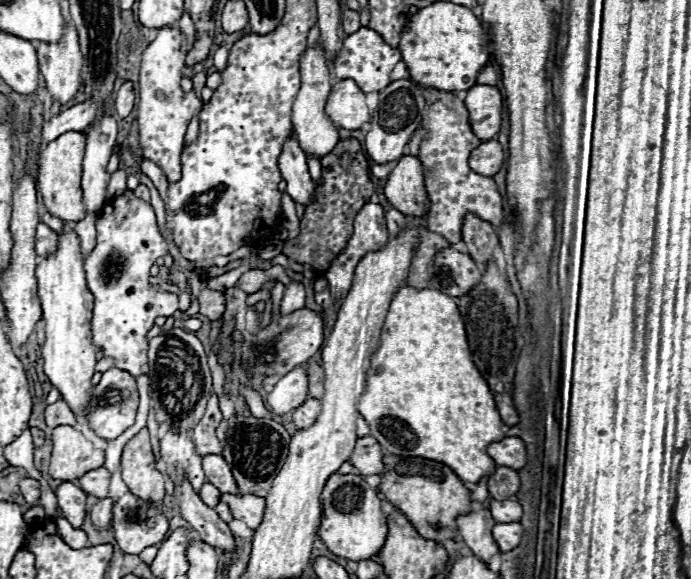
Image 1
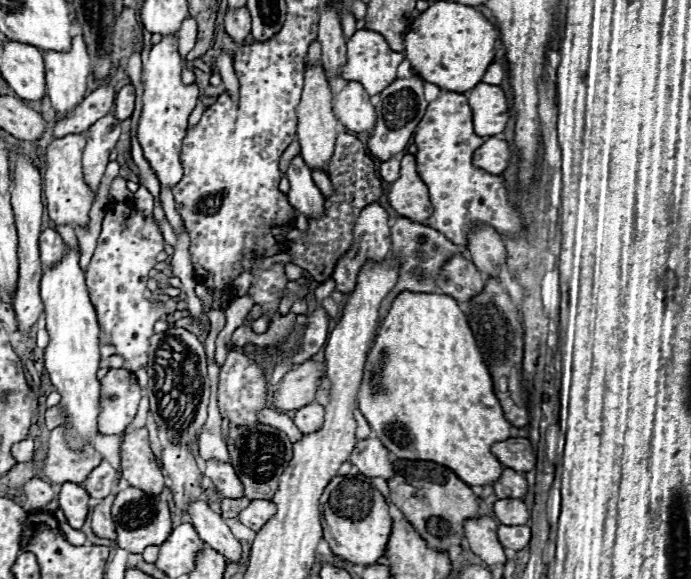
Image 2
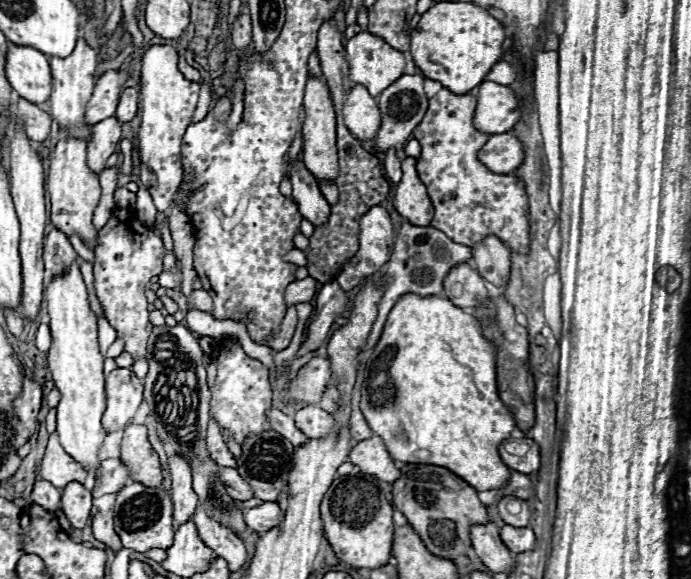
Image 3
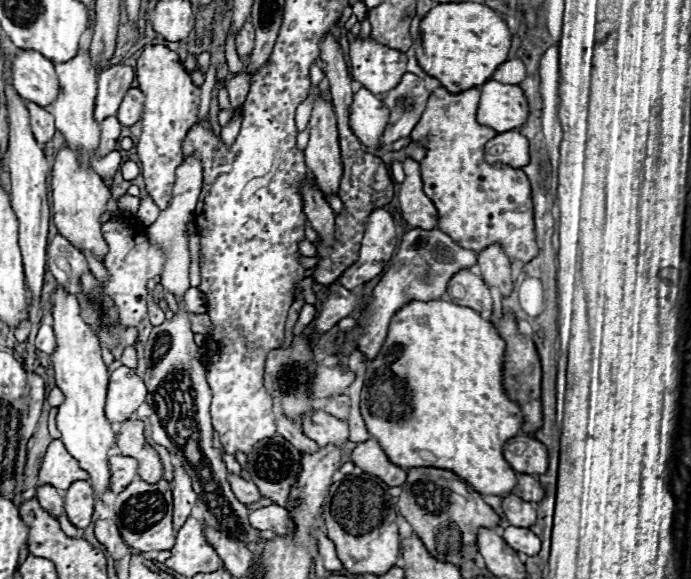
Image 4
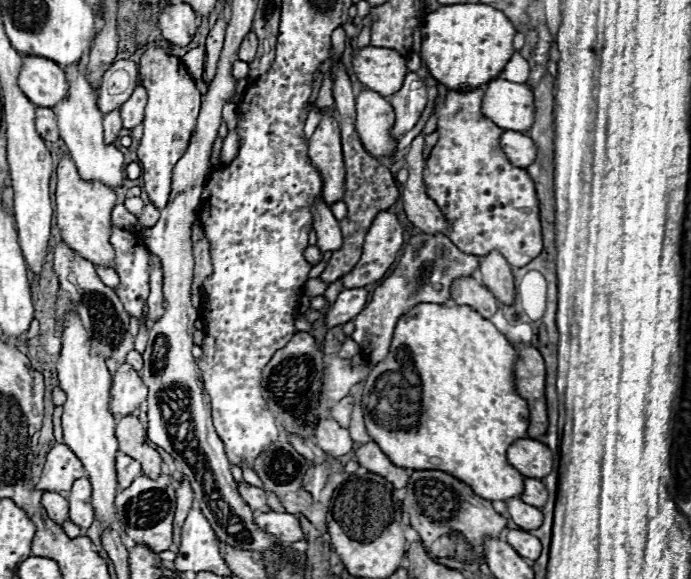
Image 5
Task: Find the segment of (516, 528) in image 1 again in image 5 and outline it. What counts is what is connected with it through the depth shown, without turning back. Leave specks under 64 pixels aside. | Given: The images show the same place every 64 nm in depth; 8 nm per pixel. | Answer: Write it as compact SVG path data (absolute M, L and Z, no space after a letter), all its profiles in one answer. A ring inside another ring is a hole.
M508 530L506 542L522 556L528 560L536 560L542 552L542 544L536 536L528 534L526 530Z

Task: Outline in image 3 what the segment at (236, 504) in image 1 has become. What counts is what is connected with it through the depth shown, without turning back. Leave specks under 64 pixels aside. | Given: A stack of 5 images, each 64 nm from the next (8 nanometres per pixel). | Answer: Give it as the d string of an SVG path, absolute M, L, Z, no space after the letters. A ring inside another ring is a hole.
M264 502L262 506L256 506L256 508L250 508L244 512L244 520L248 524L250 530L254 532L268 532L272 530L274 526L280 526L282 522L282 510L276 502Z

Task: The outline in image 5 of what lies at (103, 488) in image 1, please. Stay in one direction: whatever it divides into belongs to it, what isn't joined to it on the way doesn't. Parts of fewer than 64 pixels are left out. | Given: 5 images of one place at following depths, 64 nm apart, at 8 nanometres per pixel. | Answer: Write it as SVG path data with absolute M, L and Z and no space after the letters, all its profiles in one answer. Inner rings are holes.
M118 454L116 456L116 472L118 472L118 490L124 490L132 484L136 474L142 474L142 466L134 458L130 458L126 454Z

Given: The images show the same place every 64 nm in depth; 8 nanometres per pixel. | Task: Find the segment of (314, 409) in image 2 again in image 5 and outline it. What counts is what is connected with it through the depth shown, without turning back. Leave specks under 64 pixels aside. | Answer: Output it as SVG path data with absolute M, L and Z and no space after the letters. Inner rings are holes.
M320 420L316 424L314 436L316 436L316 444L324 452L330 452L334 458L348 454L354 446L354 440L350 438L348 430L344 430L336 420Z

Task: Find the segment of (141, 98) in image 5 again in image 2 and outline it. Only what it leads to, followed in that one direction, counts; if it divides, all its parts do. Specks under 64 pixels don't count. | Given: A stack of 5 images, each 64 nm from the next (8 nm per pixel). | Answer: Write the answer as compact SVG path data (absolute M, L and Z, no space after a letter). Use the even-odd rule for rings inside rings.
M128 84L124 86L118 94L116 94L116 110L114 110L114 116L118 120L128 120L134 112L134 100L136 100L136 94L134 94L134 86Z

